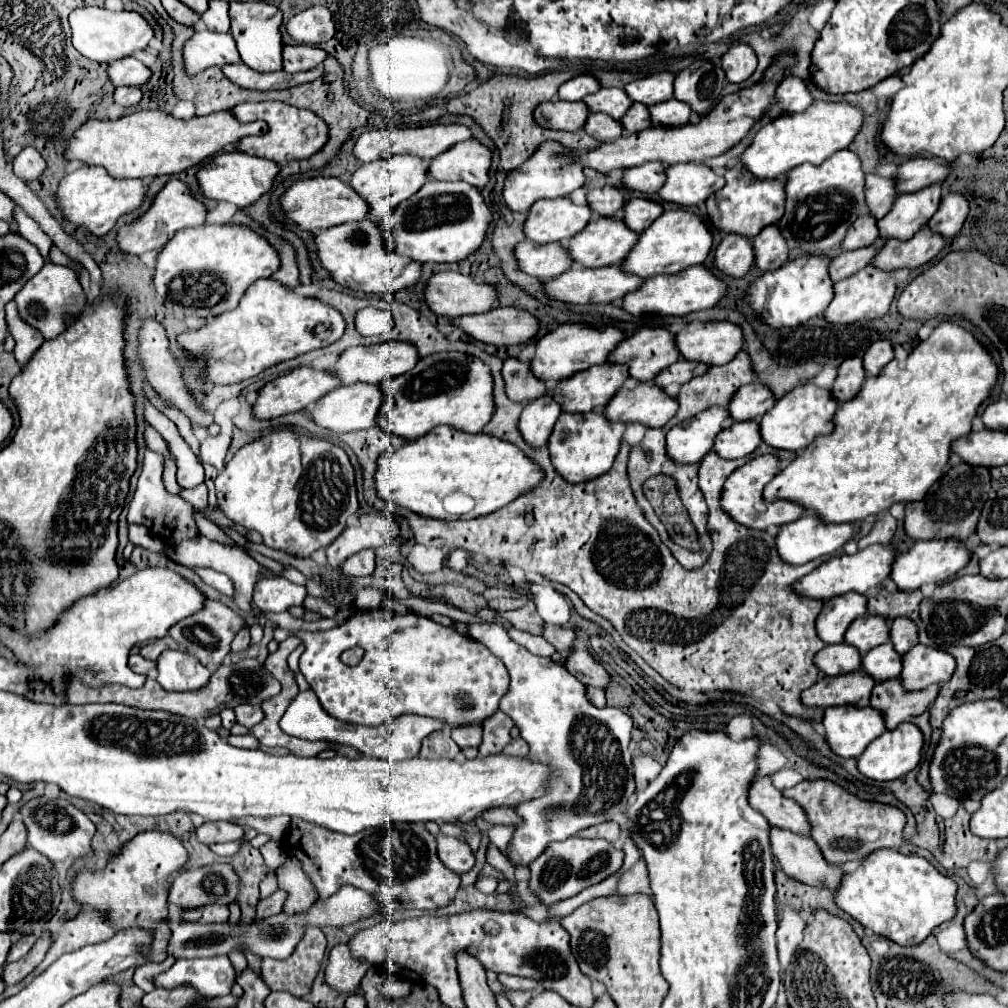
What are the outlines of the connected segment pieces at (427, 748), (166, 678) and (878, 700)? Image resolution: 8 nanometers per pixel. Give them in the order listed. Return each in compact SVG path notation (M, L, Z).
M436 731L424 739L420 757L424 757L424 759L454 759L458 753L460 753L460 747L452 741L450 733Z
M164 651L158 659L158 683L168 691L194 691L208 683L210 671L192 655Z
M900 679L884 681L884 685L874 685L870 707L882 713L886 729L892 731L910 717L924 713L928 705L936 699L938 689L938 685L930 685L928 689L916 693L904 693L904 689L900 689Z

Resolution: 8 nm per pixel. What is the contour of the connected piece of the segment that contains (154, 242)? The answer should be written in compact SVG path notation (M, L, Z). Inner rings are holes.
M170 179L162 189L160 193L154 197L152 205L148 211L144 211L134 223L130 225L124 225L118 229L118 235L116 235L116 241L118 241L118 247L120 251L124 253L130 253L130 255L142 255L146 251L152 251L152 249L160 249L166 245L166 241L180 229L186 229L186 227L200 227L206 219L206 207L194 199L190 195L190 191L186 189L186 185L178 179Z

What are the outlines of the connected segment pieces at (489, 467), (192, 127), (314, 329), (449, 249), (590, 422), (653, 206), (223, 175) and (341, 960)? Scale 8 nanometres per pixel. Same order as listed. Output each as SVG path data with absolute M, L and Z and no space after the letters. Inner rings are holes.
M440 425L424 437L380 455L378 469L374 475L374 487L380 499L404 507L420 517L438 521L476 519L488 515L526 493L538 481L542 481L542 469L538 469L534 461L524 457L524 453L520 453L516 445L500 441L498 437L488 437L486 433L456 433L456 429L448 429L448 425Z
M138 111L116 121L90 119L82 123L68 139L64 159L100 165L114 179L146 179L180 173L246 135L260 135L266 131L268 125L264 125L264 121L240 123L230 111L212 113L208 117L192 117L188 121L174 119L164 111Z
M258 279L256 283L252 283L246 289L246 293L240 299L236 309L218 315L216 319L208 321L198 331L180 333L176 337L176 341L190 355L194 355L194 357L202 355L204 363L200 369L200 377L204 383L230 385L230 383L240 383L244 379L250 379L272 365L278 365L282 361L288 361L302 353L308 353L312 349L332 345L342 335L344 335L344 317L340 317L340 313L336 313L336 309L332 309L330 305L322 305L320 301L316 301L312 297L300 297L274 279Z
M428 181L408 201L400 203L382 219L386 247L418 263L458 263L472 255L484 241L492 213L480 191L464 181Z
M596 411L586 415L562 413L548 439L550 461L556 473L568 483L586 483L590 479L604 475L614 463L624 429L626 429L624 423L610 423L606 417L602 417L602 413Z
M630 199L622 209L622 221L636 233L642 233L648 225L662 215L662 207L648 199Z
M232 151L232 153L218 153L210 161L206 161L196 171L196 181L198 181L200 193L206 199L228 201L228 203L234 203L238 209L242 209L256 203L256 199L260 199L260 195L272 187L278 171L280 167L274 161L264 161L262 157L252 157L248 153Z
M336 945L330 951L328 965L326 965L326 971L324 971L324 979L326 979L330 989L334 989L338 993L352 995L352 993L358 991L360 981L366 975L366 971L368 971L366 965L352 961L346 945Z

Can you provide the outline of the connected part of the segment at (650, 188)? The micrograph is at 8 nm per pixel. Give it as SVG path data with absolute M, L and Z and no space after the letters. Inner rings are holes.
M644 163L640 167L624 169L622 183L628 191L652 195L652 193L656 193L656 189L660 189L660 185L664 185L664 165Z

